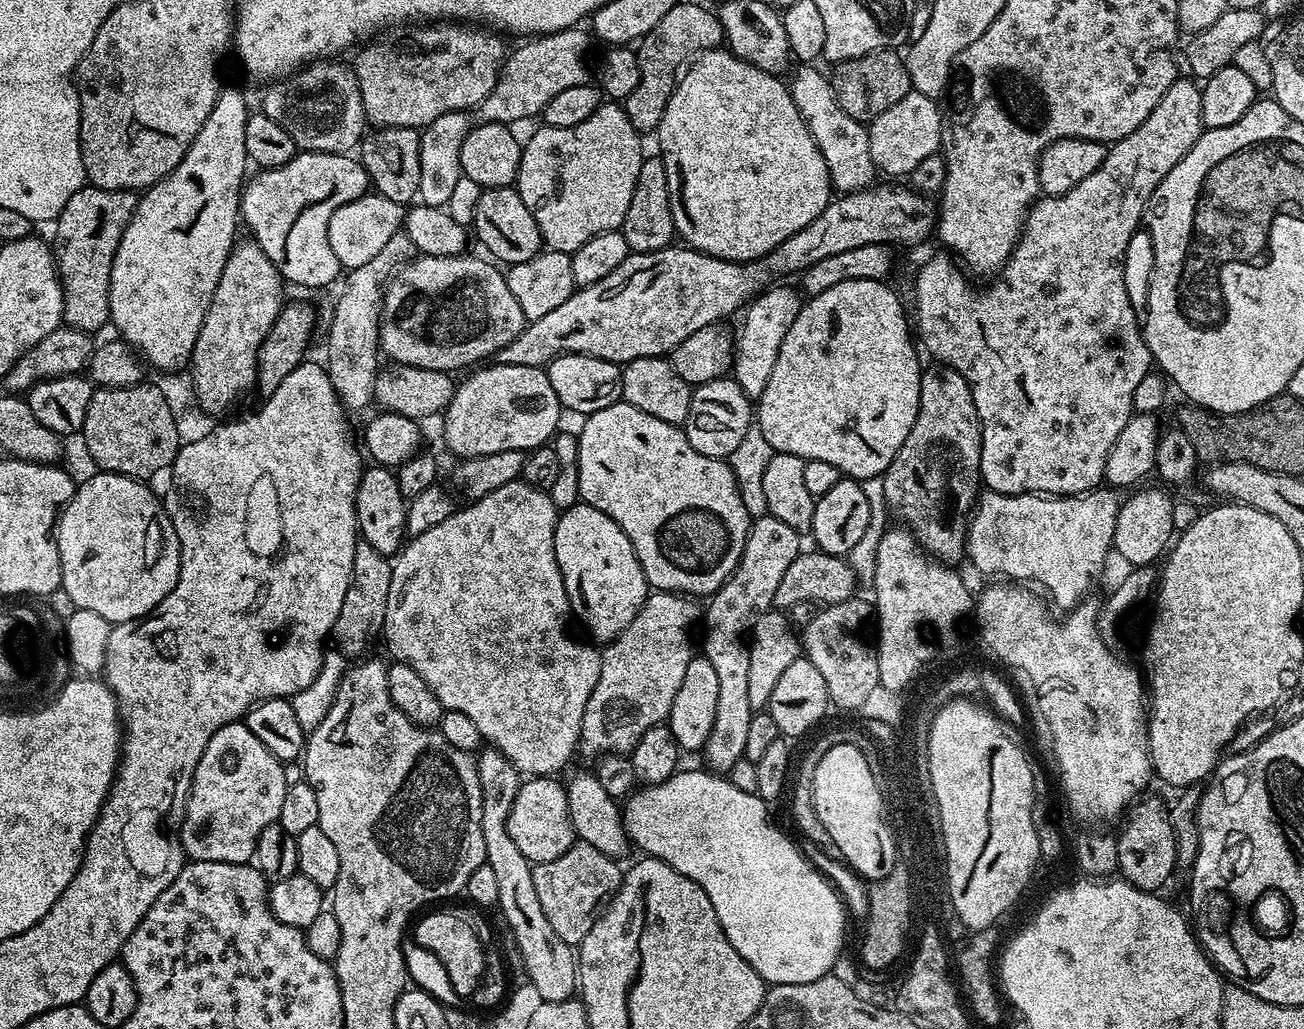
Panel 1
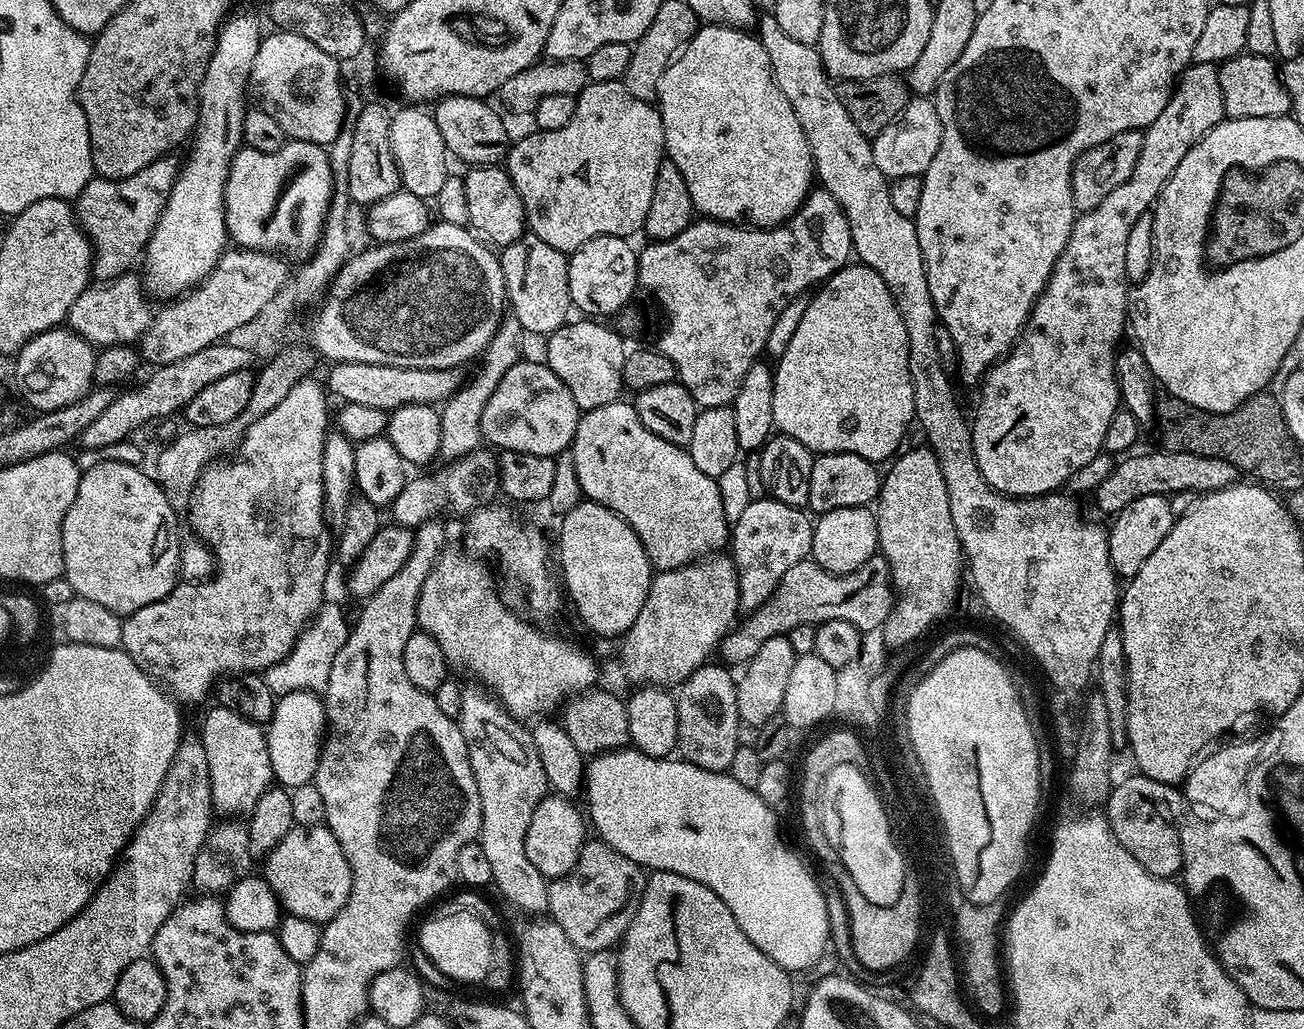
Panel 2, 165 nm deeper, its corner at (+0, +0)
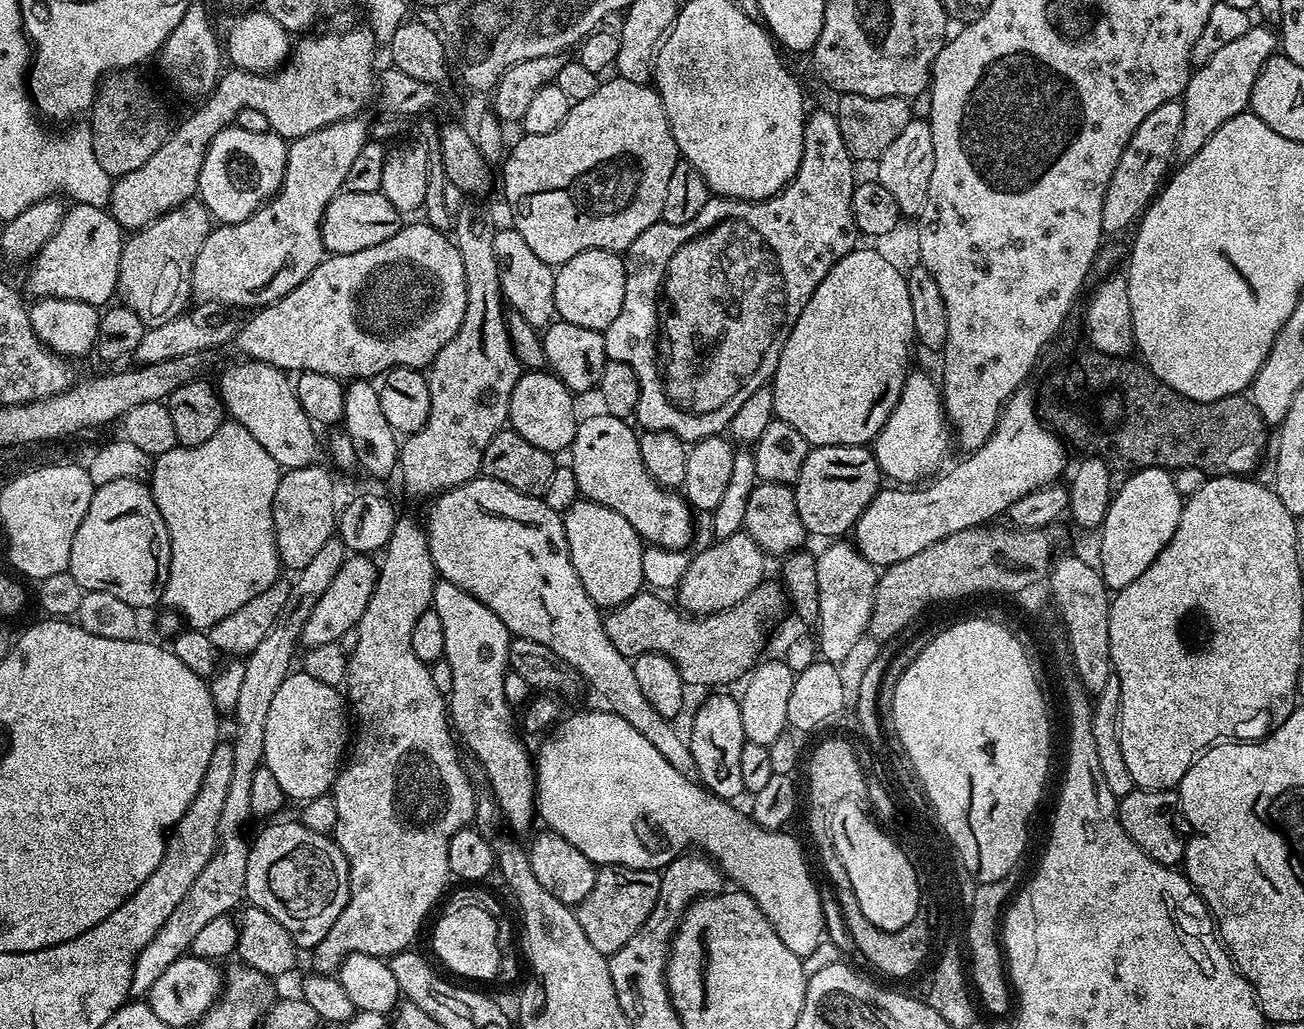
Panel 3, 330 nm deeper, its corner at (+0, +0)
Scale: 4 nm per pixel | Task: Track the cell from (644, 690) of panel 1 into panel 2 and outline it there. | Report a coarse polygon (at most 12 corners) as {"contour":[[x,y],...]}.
{"contour":[[728,554],[660,570],[624,633],[636,686],[676,686],[737,623]]}

